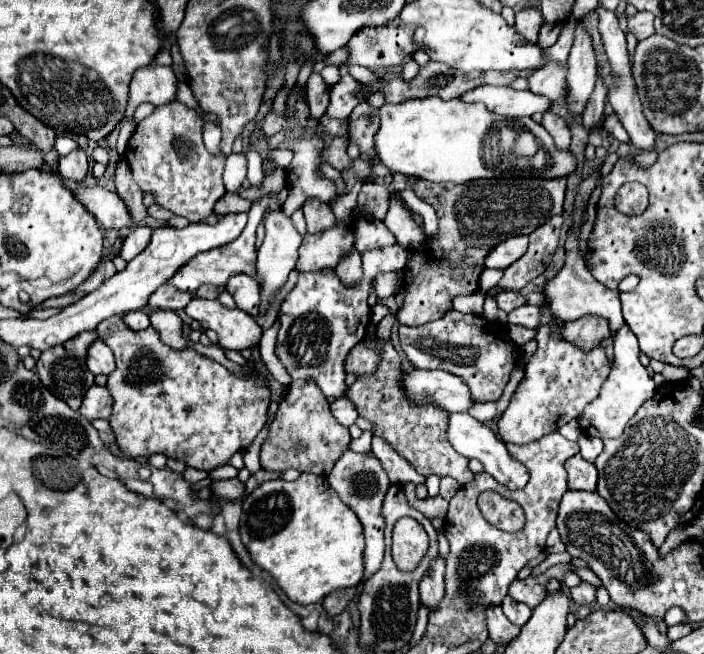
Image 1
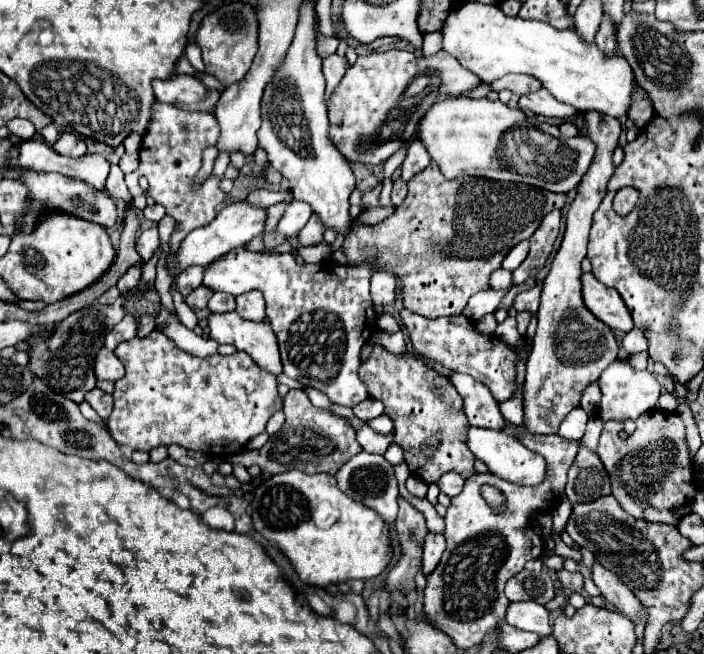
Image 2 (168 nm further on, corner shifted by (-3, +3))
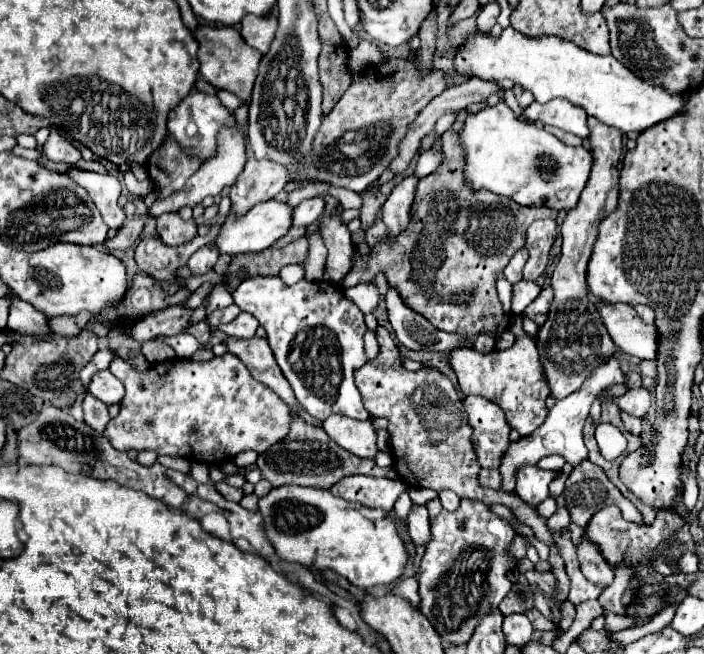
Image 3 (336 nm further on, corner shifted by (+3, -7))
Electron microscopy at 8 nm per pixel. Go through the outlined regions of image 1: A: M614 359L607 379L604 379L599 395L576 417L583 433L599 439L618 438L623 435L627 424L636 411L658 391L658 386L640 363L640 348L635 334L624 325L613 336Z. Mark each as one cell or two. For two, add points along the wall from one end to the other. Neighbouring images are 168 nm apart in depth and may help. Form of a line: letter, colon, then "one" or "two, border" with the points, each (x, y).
A: one

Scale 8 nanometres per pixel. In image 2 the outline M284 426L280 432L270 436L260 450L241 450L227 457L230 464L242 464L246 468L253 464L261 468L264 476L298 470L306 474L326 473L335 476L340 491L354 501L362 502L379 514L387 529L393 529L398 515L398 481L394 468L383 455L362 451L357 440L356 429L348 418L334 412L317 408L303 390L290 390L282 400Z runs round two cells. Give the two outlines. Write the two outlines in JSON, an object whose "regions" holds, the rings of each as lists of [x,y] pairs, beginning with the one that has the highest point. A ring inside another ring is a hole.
{"regions":[[[[290,390],[283,397],[282,406],[285,420],[280,432],[270,436],[260,450],[245,448],[238,454],[227,457],[227,462],[232,465],[242,464],[246,468],[255,464],[261,468],[264,476],[289,470],[334,475],[345,462],[362,451],[355,435],[356,429],[348,418],[342,418],[329,409],[317,408],[303,390]]],[[[361,451],[345,462],[334,476],[340,491],[344,492],[352,500],[362,502],[367,508],[371,508],[371,510],[379,514],[383,524],[390,530],[393,529],[399,511],[397,502],[399,488],[396,476],[394,476],[395,467],[384,458],[383,455],[374,455],[374,453]]]]}

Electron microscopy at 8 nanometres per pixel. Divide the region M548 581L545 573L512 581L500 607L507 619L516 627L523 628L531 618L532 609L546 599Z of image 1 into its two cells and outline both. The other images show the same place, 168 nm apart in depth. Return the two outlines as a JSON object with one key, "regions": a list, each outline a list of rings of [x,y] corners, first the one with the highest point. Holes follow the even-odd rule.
{"regions":[[[[545,573],[539,576],[529,576],[527,579],[515,579],[508,588],[508,594],[515,601],[520,601],[535,609],[548,595],[547,575]]],[[[509,594],[503,599],[503,603],[500,607],[502,607],[507,619],[519,628],[523,628],[523,625],[526,625],[532,615],[532,609],[530,609],[529,606],[520,601],[515,601]]]]}

